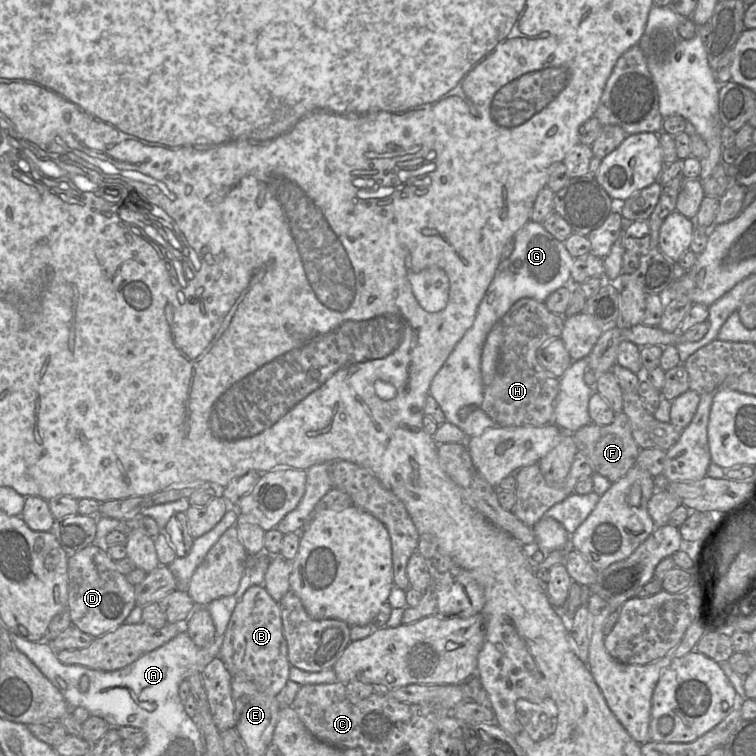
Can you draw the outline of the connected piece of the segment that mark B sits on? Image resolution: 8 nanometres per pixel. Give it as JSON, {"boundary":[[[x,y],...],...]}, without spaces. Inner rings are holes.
{"boundary":[[[263,585],[250,586],[237,602],[222,637],[219,657],[233,677],[253,682],[265,695],[276,697],[285,687],[291,664],[281,609]]]}

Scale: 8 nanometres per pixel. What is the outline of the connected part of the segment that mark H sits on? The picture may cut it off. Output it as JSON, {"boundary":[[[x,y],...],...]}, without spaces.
{"boundary":[[[521,298],[510,307],[500,323],[500,357],[492,382],[484,387],[482,410],[496,423],[496,427],[539,427],[554,424],[554,407],[560,378],[541,366],[536,350],[544,342],[560,337],[564,317],[551,312],[542,301]]]}

